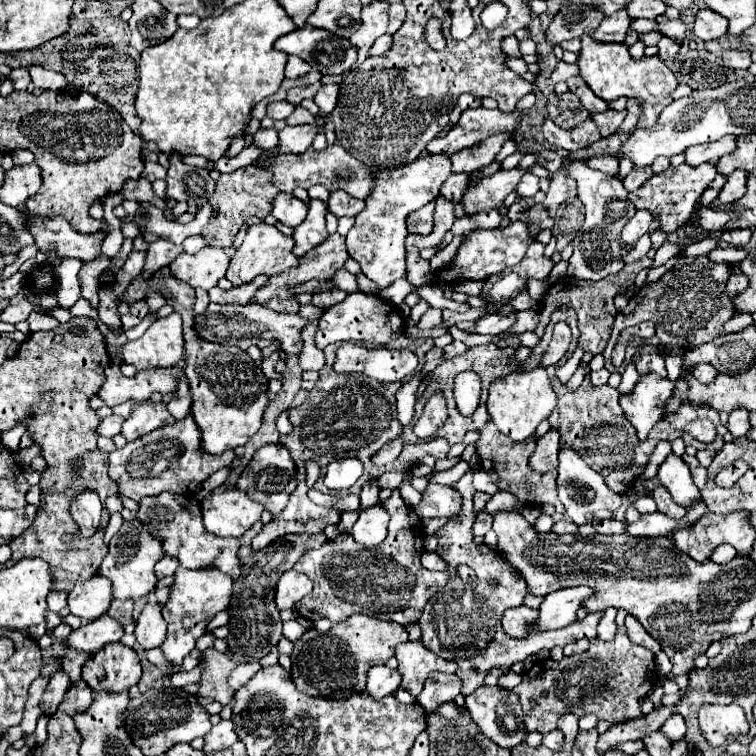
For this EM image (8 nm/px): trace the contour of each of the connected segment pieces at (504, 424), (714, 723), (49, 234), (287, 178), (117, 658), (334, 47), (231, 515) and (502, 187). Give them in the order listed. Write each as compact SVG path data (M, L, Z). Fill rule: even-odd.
M537 367L529 373L509 373L503 379L497 379L489 389L487 411L491 421L501 433L513 441L523 441L535 433L541 421L545 421L557 407L557 393L551 389L551 381L543 367Z
M703 705L699 711L699 727L713 747L724 747L729 735L743 735L749 731L747 717L739 705Z
M25 213L25 219L29 221L35 245L43 255L55 253L59 259L81 261L91 261L93 257L101 255L101 243L105 237L99 231L93 235L81 235L63 217L49 219Z
M329 145L323 151L317 151L313 147L309 147L305 153L301 155L293 155L293 153L281 153L271 157L269 161L265 161L265 165L261 169L267 169L273 173L271 181L273 185L277 185L279 191L287 191L291 193L295 187L305 187L309 189L311 185L323 185L329 193L333 191L345 191L355 199L365 199L369 197L369 193L373 191L373 173L381 171L375 165L367 167L365 163L357 161L353 155L349 155L341 145Z
M123 643L105 645L83 665L83 681L93 691L121 693L141 679L139 657Z
M311 25L279 37L275 49L287 55L299 55L323 75L341 75L357 61L357 49L347 39Z
M229 489L229 491L213 491L201 501L201 511L203 511L203 523L205 529L213 535L219 537L241 537L247 529L253 527L255 521L259 521L261 513L265 507L253 499L245 491L239 489Z
M515 167L511 171L497 171L489 177L483 177L475 187L465 191L465 197L463 197L465 215L475 215L485 209L499 211L505 197L517 187L519 179L525 173L529 173L529 169L521 171L519 167Z

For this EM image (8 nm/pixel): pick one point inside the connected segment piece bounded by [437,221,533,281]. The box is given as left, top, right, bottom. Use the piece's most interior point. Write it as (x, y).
(483, 252)

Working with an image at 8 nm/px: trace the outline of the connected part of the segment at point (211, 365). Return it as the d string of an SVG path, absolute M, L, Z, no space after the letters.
M161 269L161 273L165 275L163 279L153 279L153 287L147 287L147 283L139 277L135 279L123 301L127 303L135 303L135 301L145 301L145 297L149 295L149 289L161 293L167 303L183 317L183 337L185 337L185 379L191 387L191 417L197 421L197 427L201 429L201 449L205 449L205 453L213 453L219 455L227 449L235 449L239 445L245 445L249 441L249 437L253 433L257 433L257 429L261 427L261 419L263 419L263 411L269 403L267 399L267 377L261 371L261 365L257 361L253 361L247 351L235 347L235 345L219 345L219 343L211 343L205 341L201 337L197 337L197 331L193 329L193 321L195 321L195 291L189 289L189 285L173 279L169 275L169 269Z

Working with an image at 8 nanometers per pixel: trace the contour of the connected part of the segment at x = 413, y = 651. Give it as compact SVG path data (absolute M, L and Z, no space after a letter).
M405 641L397 645L395 657L399 661L399 671L403 675L401 689L409 691L413 697L417 697L423 691L423 685L431 673L457 671L457 663L433 655L429 649L425 649L425 645L421 645L421 641Z

